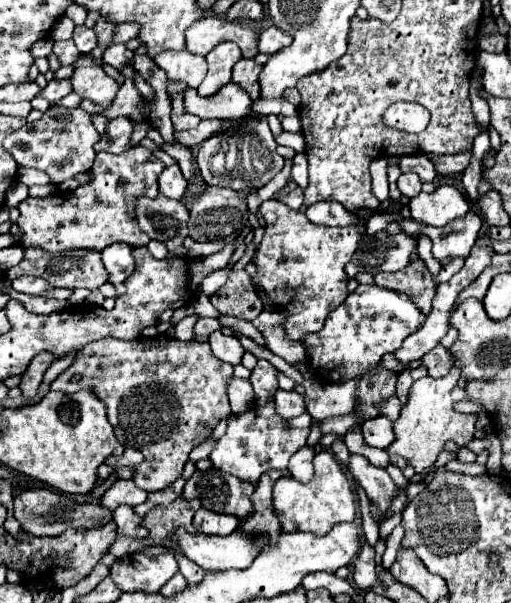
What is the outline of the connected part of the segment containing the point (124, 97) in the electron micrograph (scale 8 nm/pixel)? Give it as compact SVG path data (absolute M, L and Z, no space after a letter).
M127 78L121 85L112 105L104 109L99 105L94 105L92 101L85 99L80 103L80 107L90 114L100 114L110 119L119 116L128 117L137 122L145 121L150 114L150 105L143 102L138 89L134 85L133 79Z

